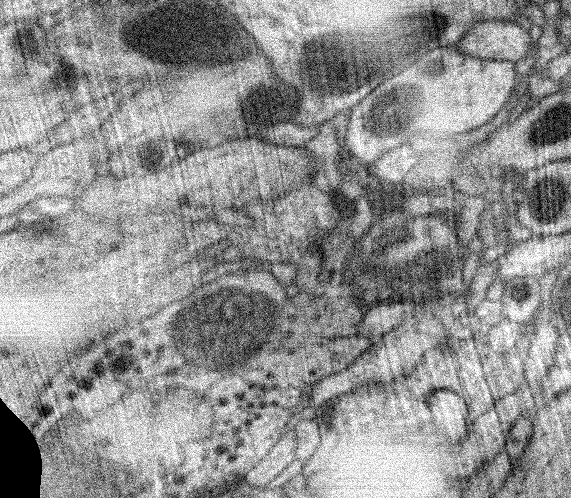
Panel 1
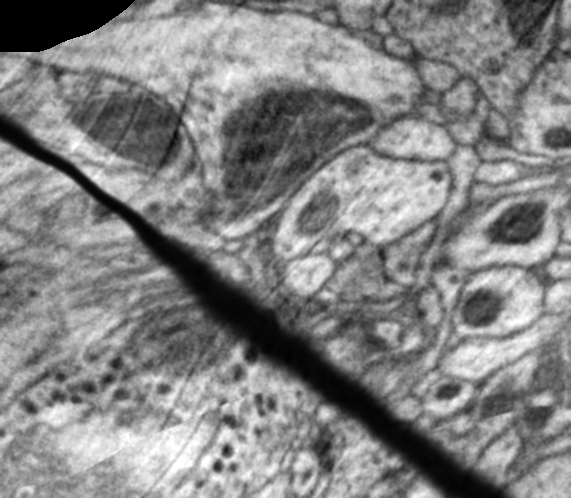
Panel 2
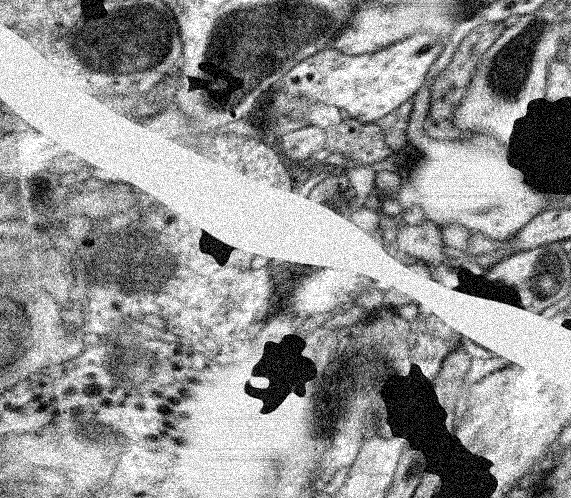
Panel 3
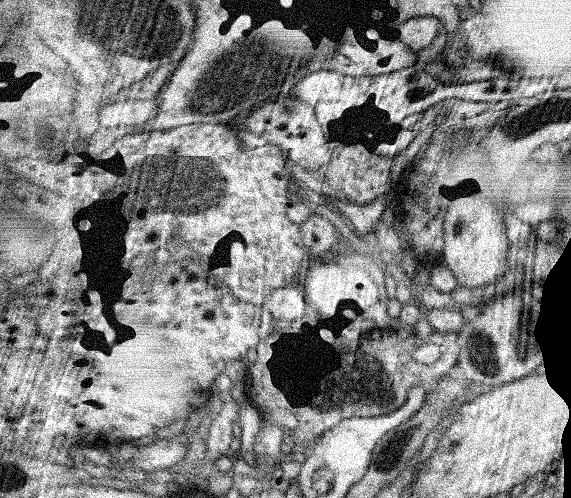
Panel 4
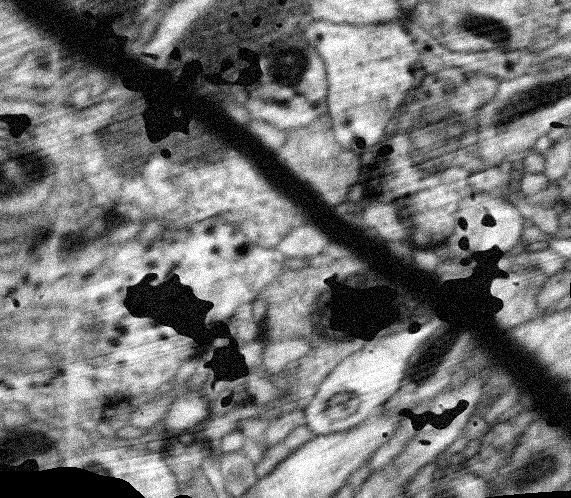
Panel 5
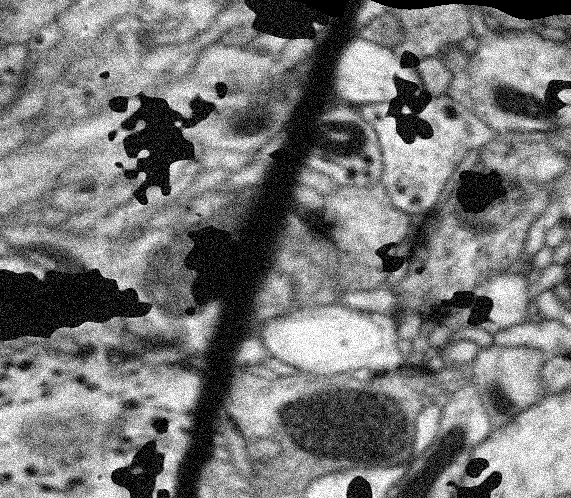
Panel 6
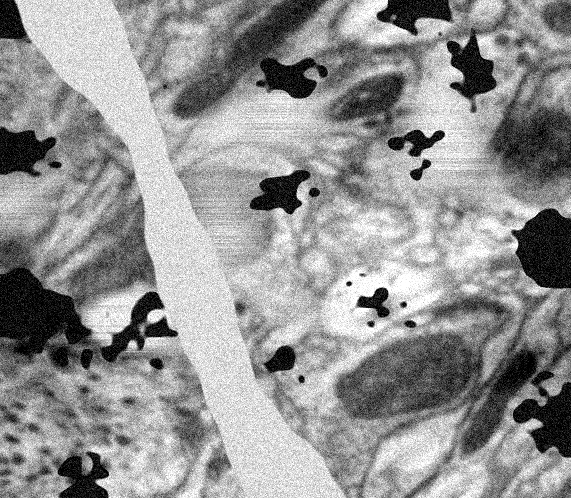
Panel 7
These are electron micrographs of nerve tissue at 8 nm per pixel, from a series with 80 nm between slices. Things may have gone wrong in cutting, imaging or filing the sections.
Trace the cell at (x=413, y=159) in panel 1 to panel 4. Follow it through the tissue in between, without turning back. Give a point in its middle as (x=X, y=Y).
(x=311, y=155)

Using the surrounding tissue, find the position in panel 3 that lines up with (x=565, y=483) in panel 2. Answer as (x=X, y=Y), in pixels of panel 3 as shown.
(x=527, y=388)

